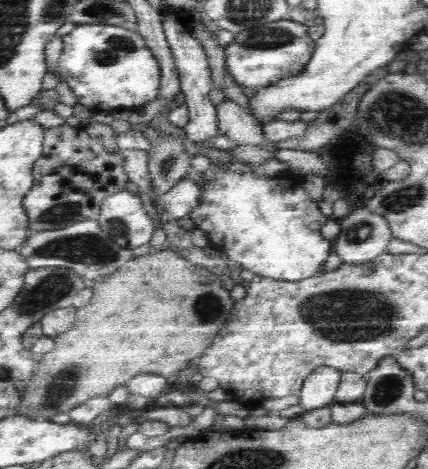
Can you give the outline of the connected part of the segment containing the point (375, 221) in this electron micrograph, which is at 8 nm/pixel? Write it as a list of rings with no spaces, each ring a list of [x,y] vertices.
[[[360,208],[337,221],[341,231],[332,240],[331,253],[342,265],[364,265],[387,253],[391,234],[383,218]]]

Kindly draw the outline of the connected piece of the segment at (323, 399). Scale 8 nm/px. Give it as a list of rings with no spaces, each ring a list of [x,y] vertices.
[[[321,367],[309,374],[297,394],[302,410],[312,411],[335,404],[340,373],[341,371],[330,367]]]

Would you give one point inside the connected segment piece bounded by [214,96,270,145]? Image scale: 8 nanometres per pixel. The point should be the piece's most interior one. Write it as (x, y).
(233, 122)

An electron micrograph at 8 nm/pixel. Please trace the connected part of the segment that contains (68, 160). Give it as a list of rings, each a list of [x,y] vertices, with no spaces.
[[[64,124],[48,129],[44,146],[42,158],[34,163],[31,170],[31,189],[21,200],[28,235],[44,230],[60,230],[88,218],[96,219],[101,200],[107,194],[124,189],[127,176],[123,173],[122,161],[108,154],[81,128],[71,128]]]

